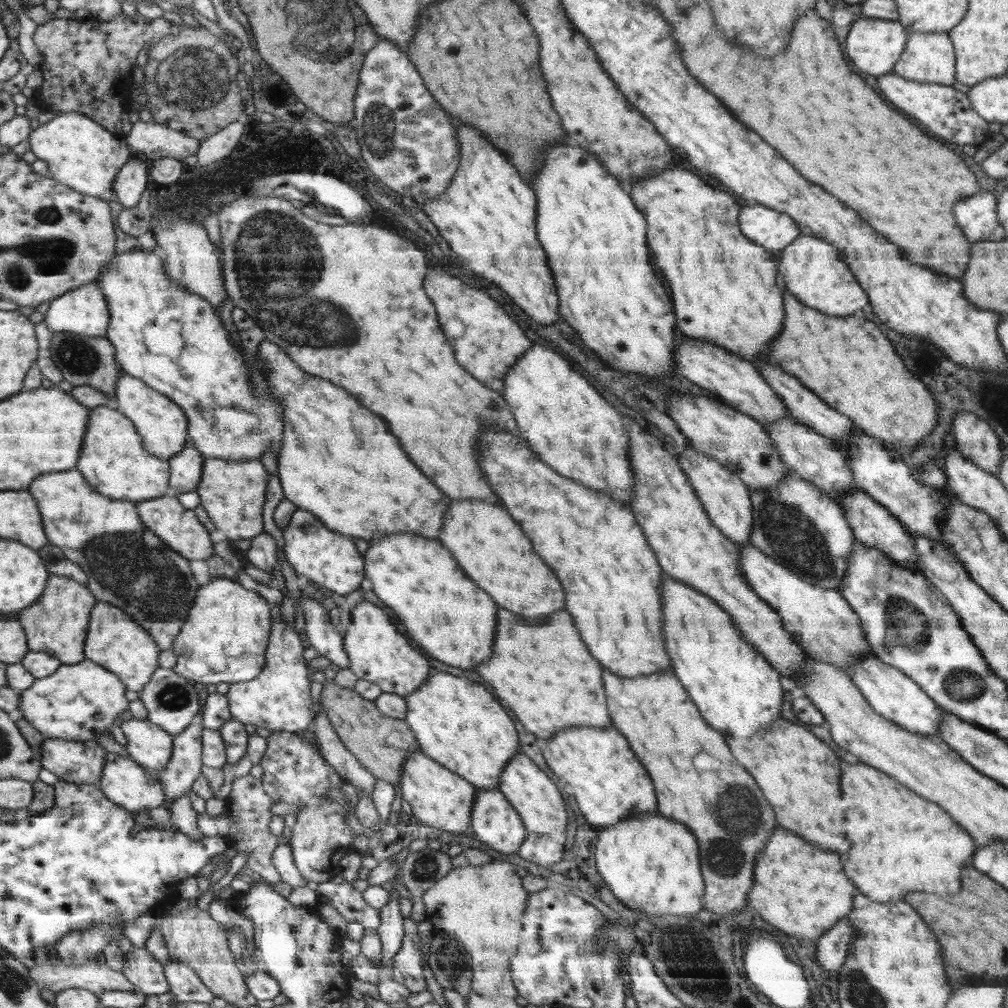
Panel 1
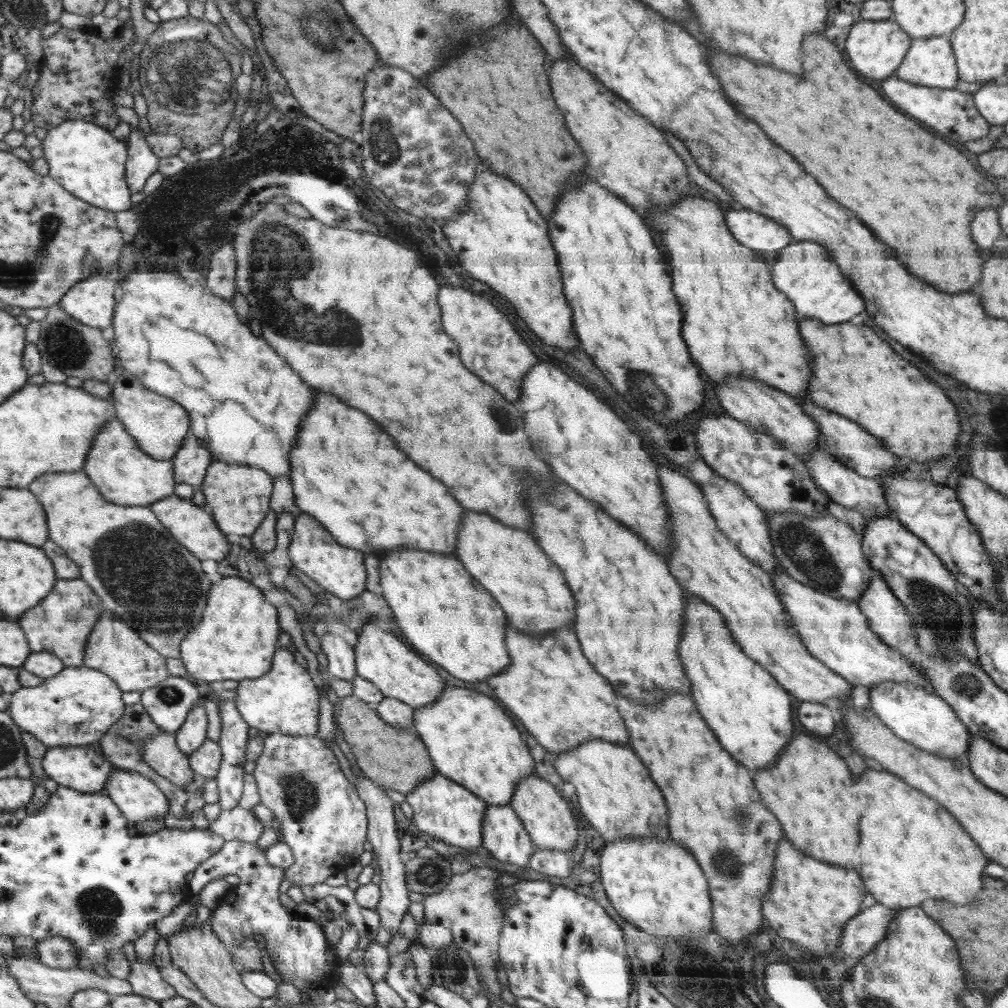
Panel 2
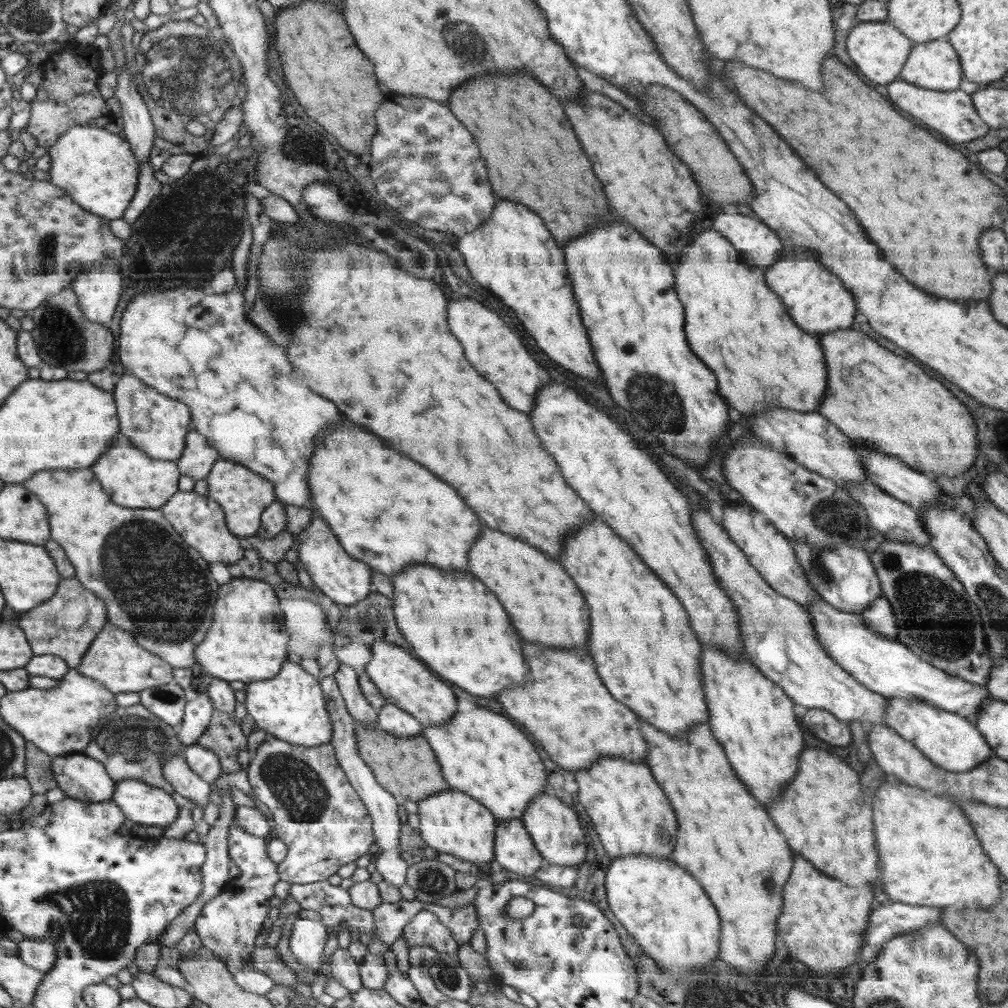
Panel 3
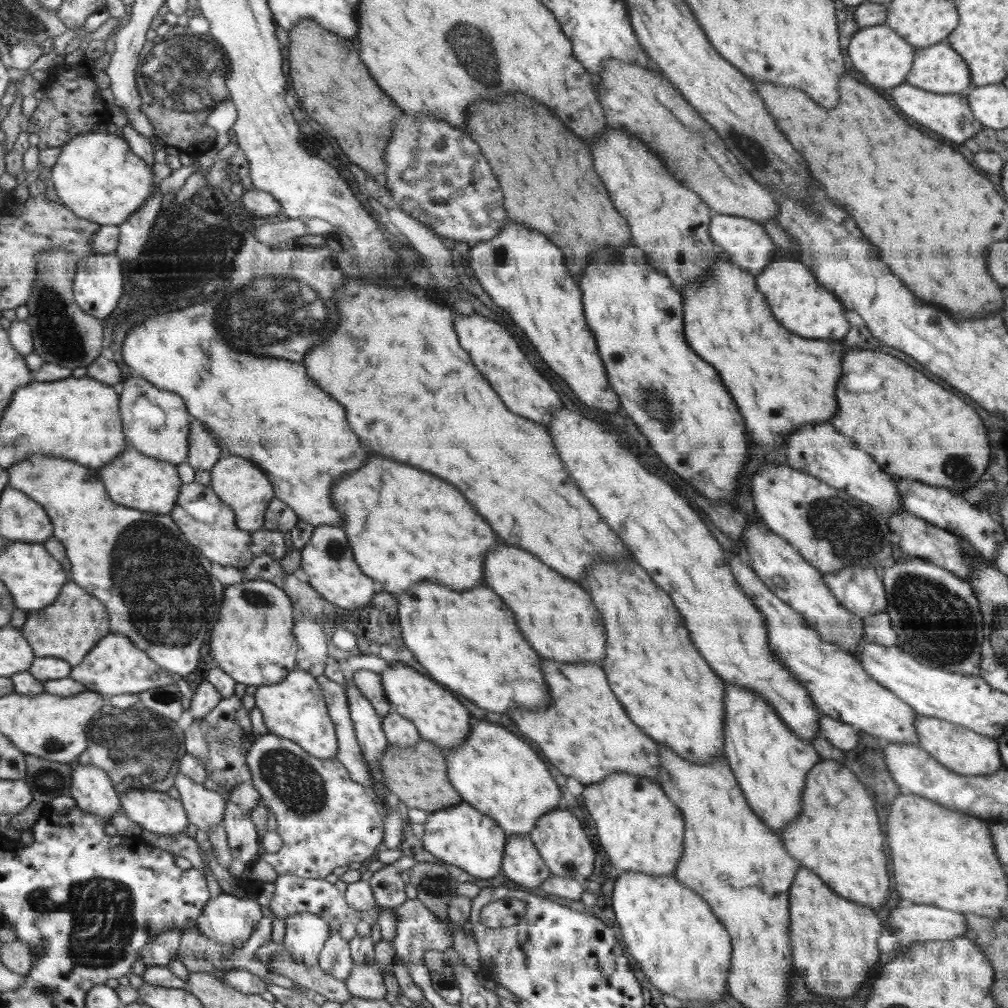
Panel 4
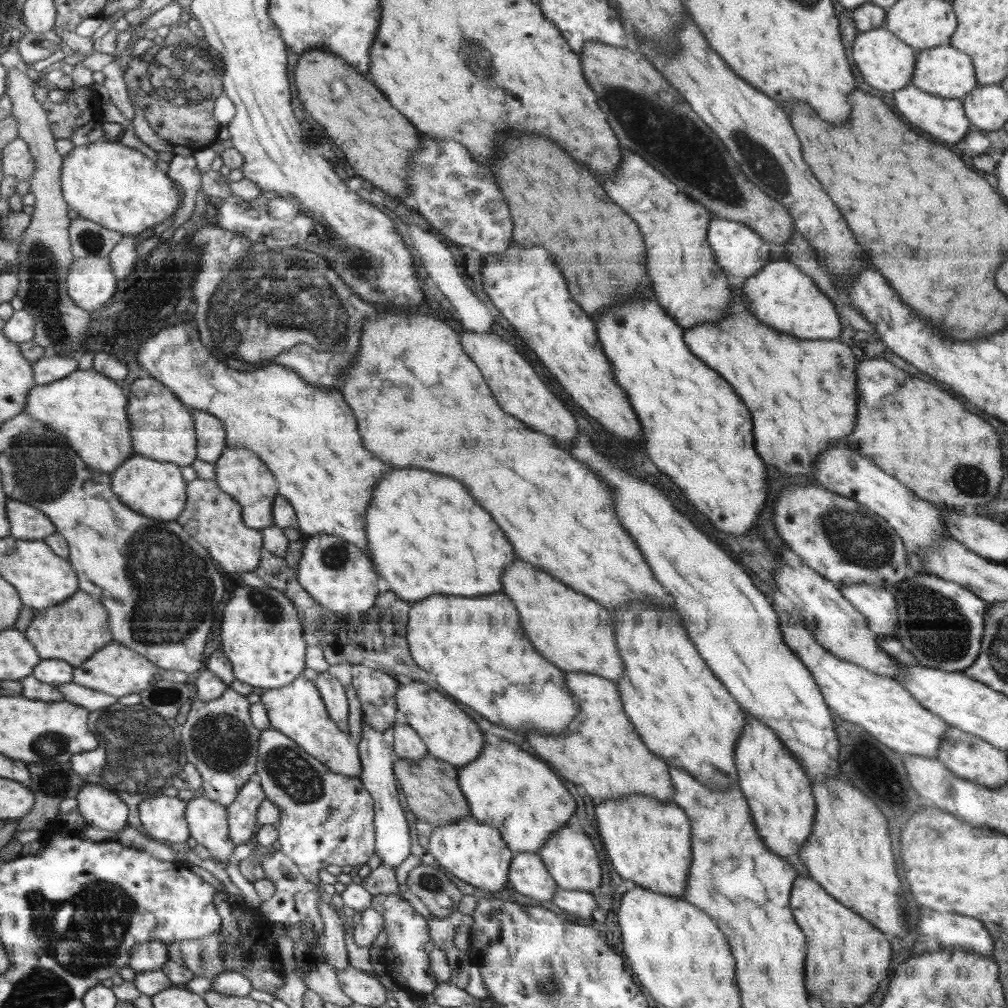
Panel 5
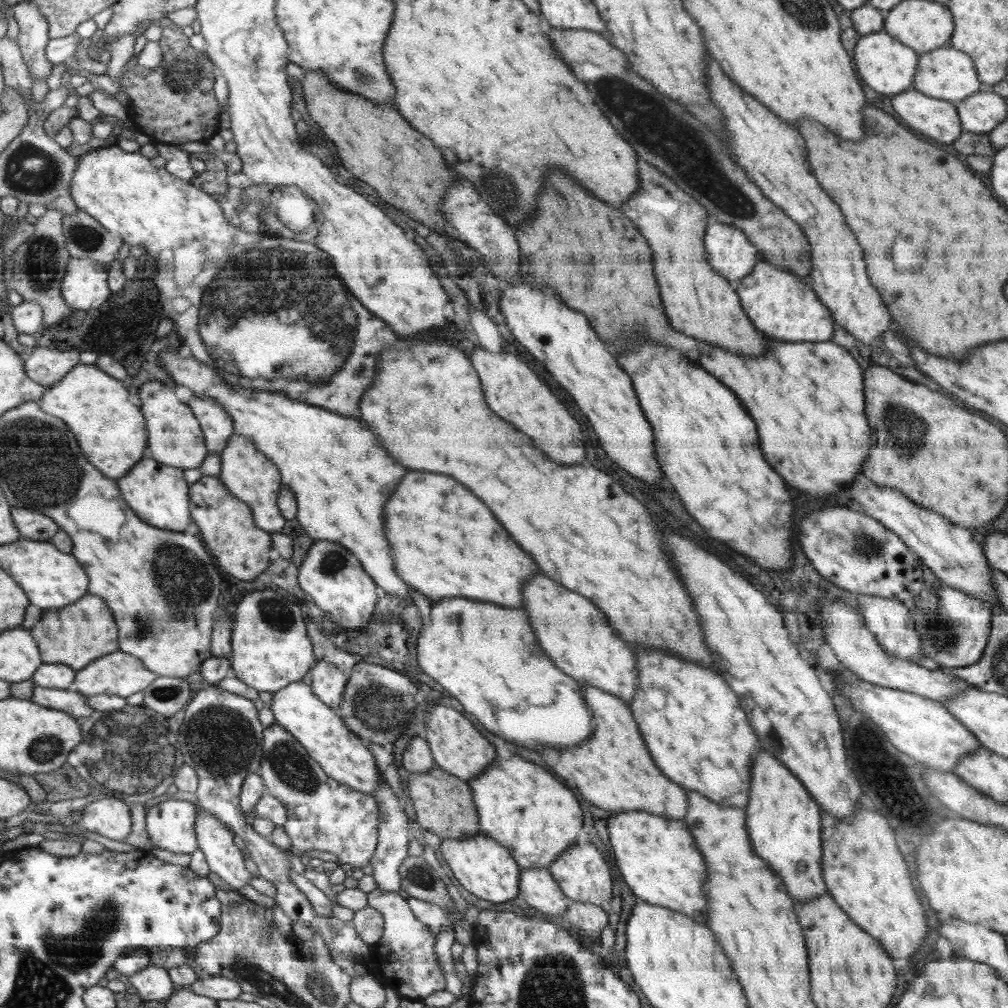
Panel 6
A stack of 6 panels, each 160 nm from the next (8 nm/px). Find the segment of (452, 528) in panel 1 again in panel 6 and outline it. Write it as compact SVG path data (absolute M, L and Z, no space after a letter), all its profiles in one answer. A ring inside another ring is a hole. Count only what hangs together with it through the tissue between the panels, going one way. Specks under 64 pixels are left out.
M540 576L528 582L526 610L532 618L532 626L536 626L536 634L540 634L540 642L544 642L544 650L556 658L560 670L581 683L619 696L627 704L633 701L639 686L636 658L628 644L608 626L608 620L599 607L561 584L558 586L546 576Z

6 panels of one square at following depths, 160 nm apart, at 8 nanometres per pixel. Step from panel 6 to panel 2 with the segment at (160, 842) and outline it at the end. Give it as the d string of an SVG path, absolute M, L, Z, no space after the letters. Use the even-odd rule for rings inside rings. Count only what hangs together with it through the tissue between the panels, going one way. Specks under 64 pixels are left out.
M112 770L104 785L104 794L135 823L139 820L164 819L170 800L151 779L132 771Z

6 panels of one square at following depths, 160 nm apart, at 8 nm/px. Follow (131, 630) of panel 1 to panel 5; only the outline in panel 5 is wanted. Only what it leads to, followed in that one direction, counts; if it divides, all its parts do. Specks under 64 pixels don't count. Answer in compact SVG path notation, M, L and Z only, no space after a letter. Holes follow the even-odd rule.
M113 640L104 646L104 650L100 649L100 654L92 656L92 662L84 662L83 665L75 667L73 680L80 686L120 698L127 694L142 692L160 681L186 683L188 673L160 668L150 659L144 658L144 655L138 654L134 648Z

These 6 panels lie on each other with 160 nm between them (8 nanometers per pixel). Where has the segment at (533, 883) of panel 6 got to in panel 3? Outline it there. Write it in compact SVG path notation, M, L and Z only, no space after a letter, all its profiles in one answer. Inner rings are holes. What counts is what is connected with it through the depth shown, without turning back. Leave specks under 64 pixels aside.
M521 819L498 820L495 832L496 862L515 874L534 876L544 864L530 832Z

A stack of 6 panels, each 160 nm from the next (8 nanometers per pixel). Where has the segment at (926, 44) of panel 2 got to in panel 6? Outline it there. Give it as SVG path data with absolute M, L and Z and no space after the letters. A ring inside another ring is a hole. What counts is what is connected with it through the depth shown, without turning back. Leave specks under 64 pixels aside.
M948 44L919 55L912 88L922 94L927 94L929 97L957 104L959 101L982 90L983 86L978 80L978 73L972 58L965 52L956 50L952 45Z

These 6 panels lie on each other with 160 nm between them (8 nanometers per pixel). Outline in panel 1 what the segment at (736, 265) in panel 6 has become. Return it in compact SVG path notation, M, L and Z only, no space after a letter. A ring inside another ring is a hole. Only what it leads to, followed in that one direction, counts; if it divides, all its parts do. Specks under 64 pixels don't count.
M755 202L739 214L739 227L746 238L773 251L781 251L802 234L791 215Z

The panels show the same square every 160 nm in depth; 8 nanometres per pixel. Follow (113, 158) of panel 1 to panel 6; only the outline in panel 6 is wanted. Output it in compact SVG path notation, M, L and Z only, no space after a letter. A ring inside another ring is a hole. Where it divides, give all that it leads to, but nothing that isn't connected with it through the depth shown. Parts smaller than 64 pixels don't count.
M118 145L96 150L85 150L77 158L77 167L72 175L69 192L78 209L95 218L108 232L119 234L124 243L126 242L130 246L144 246L143 259L152 258L156 262L156 274L154 274L152 281L154 281L156 294L160 294L162 318L170 319L174 323L174 332L178 330L178 336L184 344L184 352L217 369L219 375L231 386L265 390L266 392L284 392L290 398L300 402L307 402L312 406L322 406L326 410L341 414L348 419L356 418L356 420L360 420L358 406L360 406L360 400L362 400L366 388L372 384L372 380L376 376L378 356L384 348L398 344L398 336L394 334L395 331L383 319L376 317L363 304L358 302L352 290L349 290L346 279L340 274L340 269L337 269L336 258L332 258L332 254L328 254L326 251L322 252L323 249L317 243L314 246L310 242L282 240L282 238L276 238L275 235L250 234L250 232L240 230L237 226L232 226L223 214L220 203L214 200L212 195L209 195L200 187L192 186L191 182L170 174L164 167L158 168L152 165L150 159L138 151L126 152Z

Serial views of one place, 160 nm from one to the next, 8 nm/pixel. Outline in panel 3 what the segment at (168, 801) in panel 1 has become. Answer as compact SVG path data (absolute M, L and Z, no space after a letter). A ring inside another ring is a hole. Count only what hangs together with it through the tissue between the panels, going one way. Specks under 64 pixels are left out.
M207 693L191 694L183 712L179 738L186 746L194 745L195 740L205 733L213 713L212 701Z

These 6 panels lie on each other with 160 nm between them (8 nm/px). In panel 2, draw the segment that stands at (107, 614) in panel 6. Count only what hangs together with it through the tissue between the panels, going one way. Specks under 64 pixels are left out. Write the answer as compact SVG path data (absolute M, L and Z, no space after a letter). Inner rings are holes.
M80 577L59 579L51 592L38 605L24 612L17 622L24 631L31 652L51 652L59 656L66 666L78 667L83 664L88 637L100 615L105 611L106 607L102 599L92 590L91 586L87 585L87 582L84 582L84 579Z

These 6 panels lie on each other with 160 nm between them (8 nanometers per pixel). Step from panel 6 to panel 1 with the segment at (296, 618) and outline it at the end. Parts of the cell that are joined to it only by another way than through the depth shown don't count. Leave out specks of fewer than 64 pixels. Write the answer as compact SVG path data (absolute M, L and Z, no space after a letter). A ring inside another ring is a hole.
M211 579L200 590L200 602L192 610L192 622L185 622L171 651L177 658L172 670L184 678L204 684L251 681L267 664L266 646L270 634L270 608L267 599L250 592L237 580Z

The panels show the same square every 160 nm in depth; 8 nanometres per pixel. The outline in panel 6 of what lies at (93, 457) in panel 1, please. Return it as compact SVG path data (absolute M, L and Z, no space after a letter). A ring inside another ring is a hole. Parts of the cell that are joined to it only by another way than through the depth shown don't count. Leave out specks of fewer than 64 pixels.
M148 457L137 462L122 480L116 479L116 482L120 482L120 490L124 490L124 498L128 498L128 506L136 510L135 514L140 514L144 522L152 522L152 526L160 526L162 530L176 532L186 531L186 528L190 526L192 520L190 520L191 502L188 502L188 488L191 486L188 486L186 476L182 476L182 469Z

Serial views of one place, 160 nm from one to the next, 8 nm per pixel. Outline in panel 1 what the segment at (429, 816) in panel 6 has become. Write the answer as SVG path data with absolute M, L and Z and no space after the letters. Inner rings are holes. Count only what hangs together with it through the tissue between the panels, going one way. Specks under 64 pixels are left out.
M335 682L322 684L321 703L338 738L358 759L358 763L378 780L393 786L400 785L404 761L420 749L419 742L408 723L384 715L373 701L359 695L354 689L344 688Z

